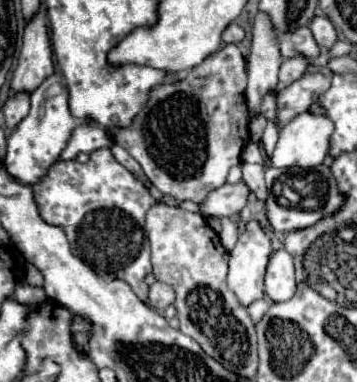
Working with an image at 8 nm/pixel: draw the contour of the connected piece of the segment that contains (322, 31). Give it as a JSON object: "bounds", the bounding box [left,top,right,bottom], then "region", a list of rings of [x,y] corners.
{"bounds":[309,16,337,48],"region":[[[315,16],[315,18],[311,20],[311,26],[309,26],[309,28],[313,30],[313,36],[315,36],[315,40],[317,40],[317,44],[319,44],[321,48],[331,48],[331,46],[337,42],[337,30],[335,30],[335,26],[331,24],[329,18],[325,18],[325,16]]]}

